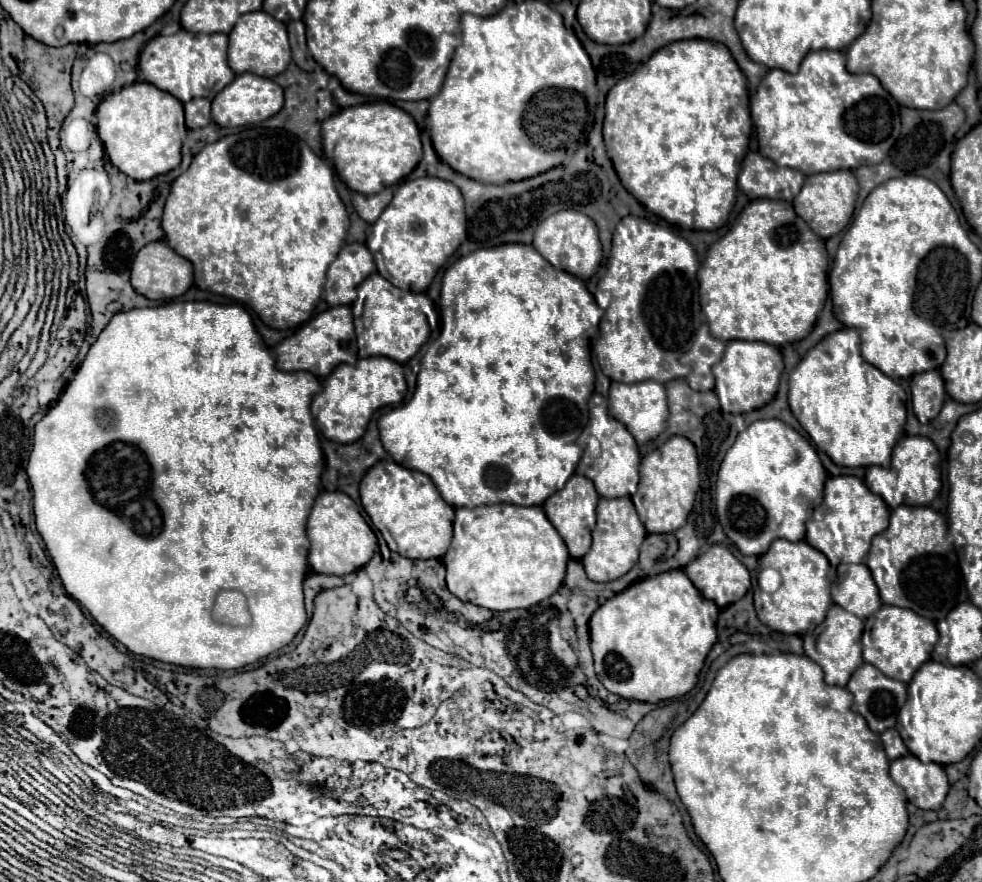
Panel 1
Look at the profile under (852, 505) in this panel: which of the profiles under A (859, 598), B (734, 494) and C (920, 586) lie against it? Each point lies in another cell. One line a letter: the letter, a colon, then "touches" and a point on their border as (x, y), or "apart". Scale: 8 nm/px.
A: touches (849, 563)
B: touches (815, 506)
C: touches (878, 534)

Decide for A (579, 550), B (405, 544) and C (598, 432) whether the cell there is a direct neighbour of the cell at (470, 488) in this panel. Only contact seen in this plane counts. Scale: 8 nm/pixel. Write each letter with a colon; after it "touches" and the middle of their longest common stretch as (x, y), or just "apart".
A: touches (558, 490)
B: touches (424, 474)
C: touches (588, 412)

